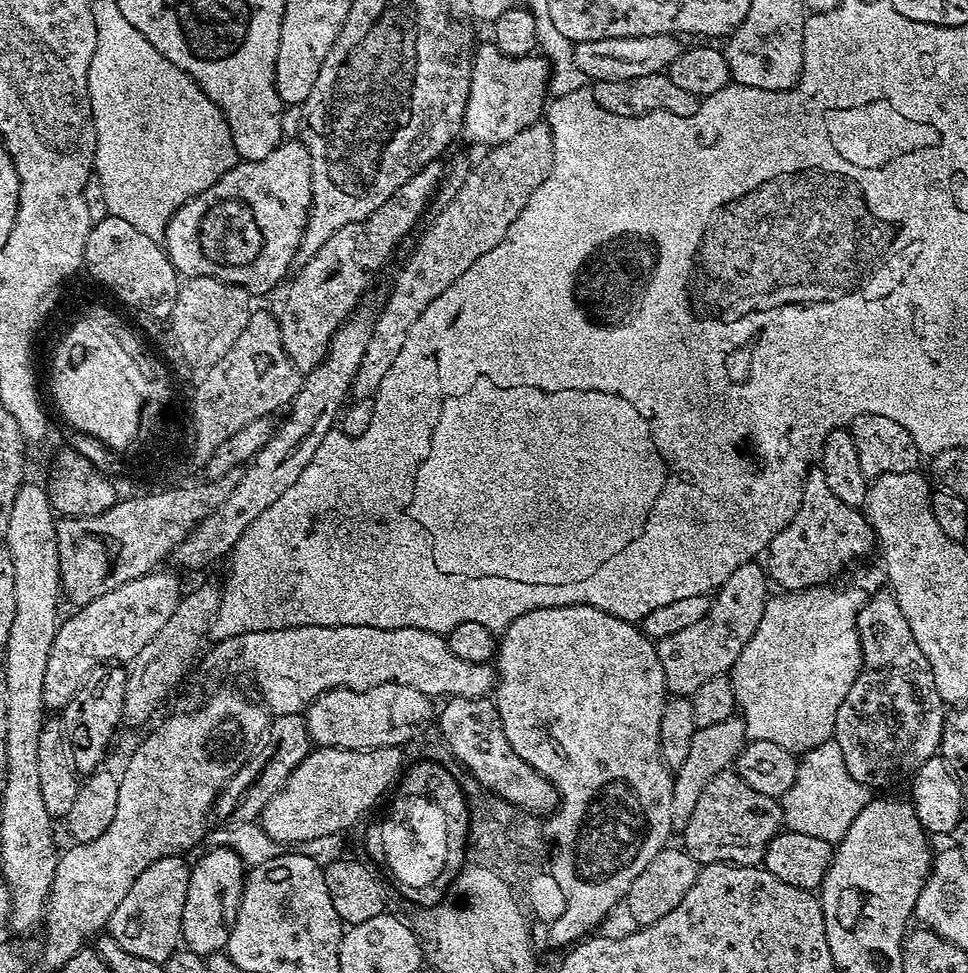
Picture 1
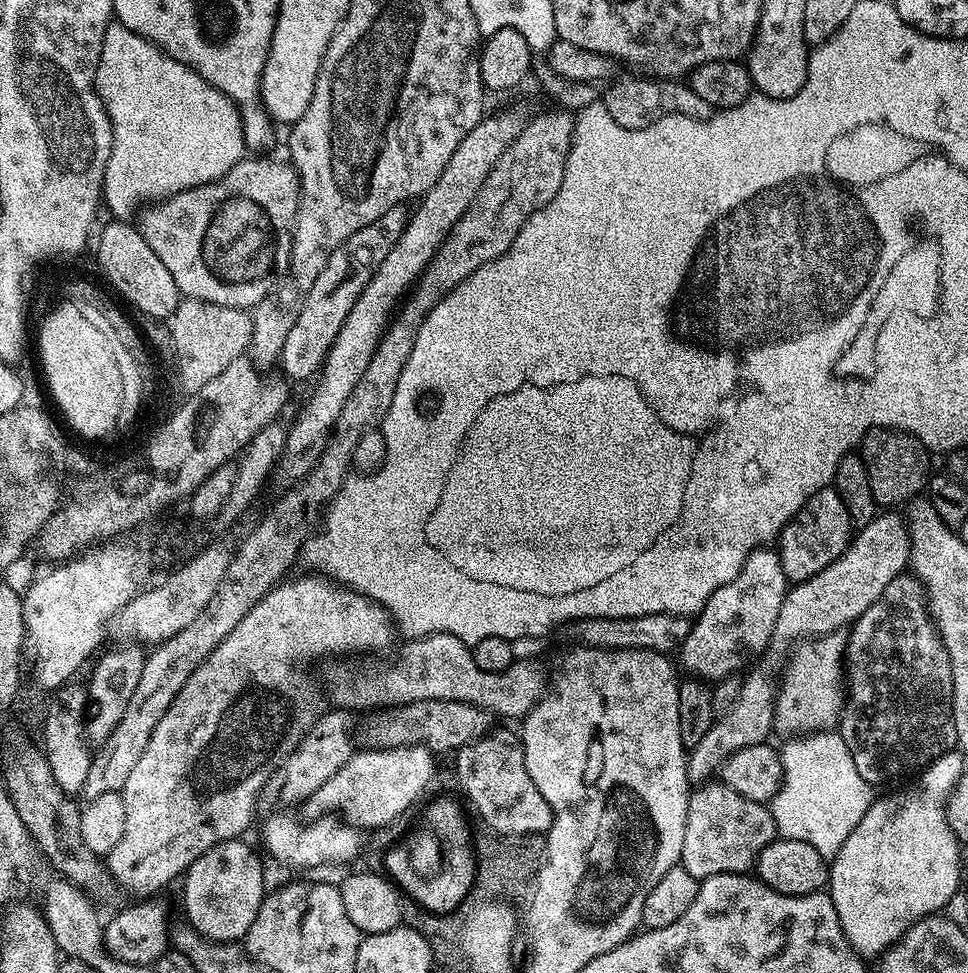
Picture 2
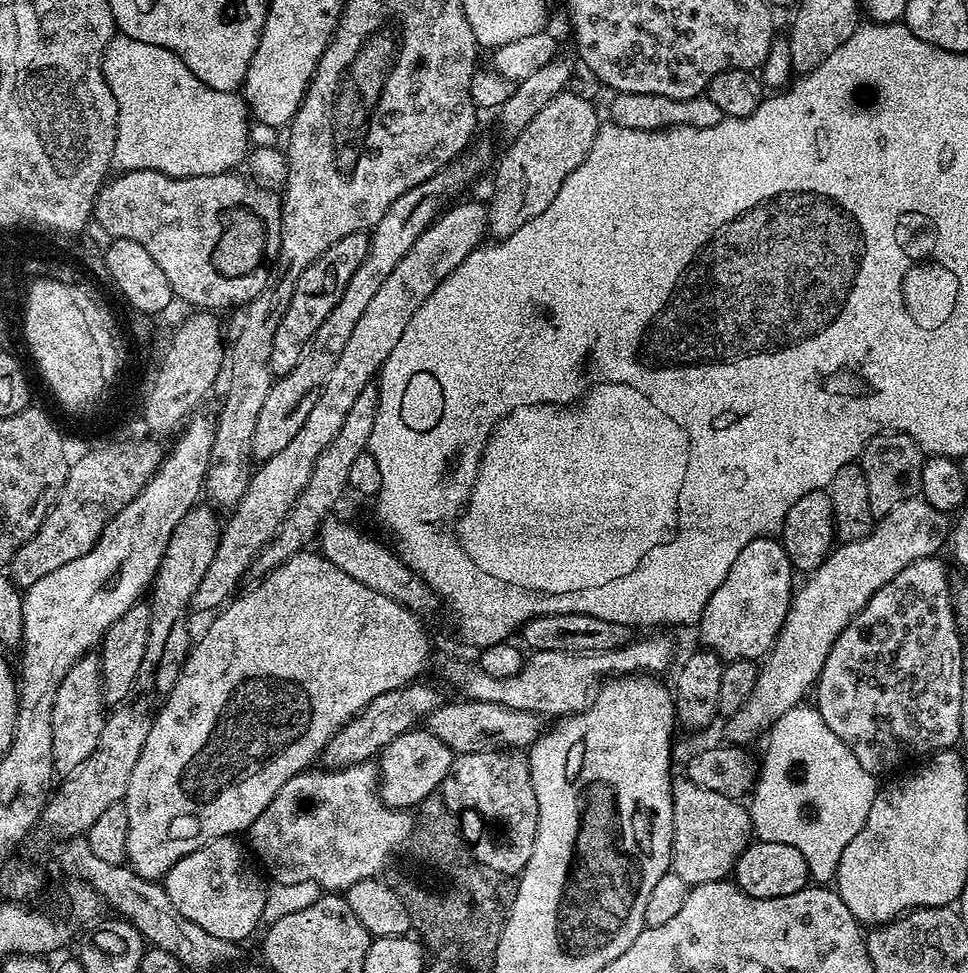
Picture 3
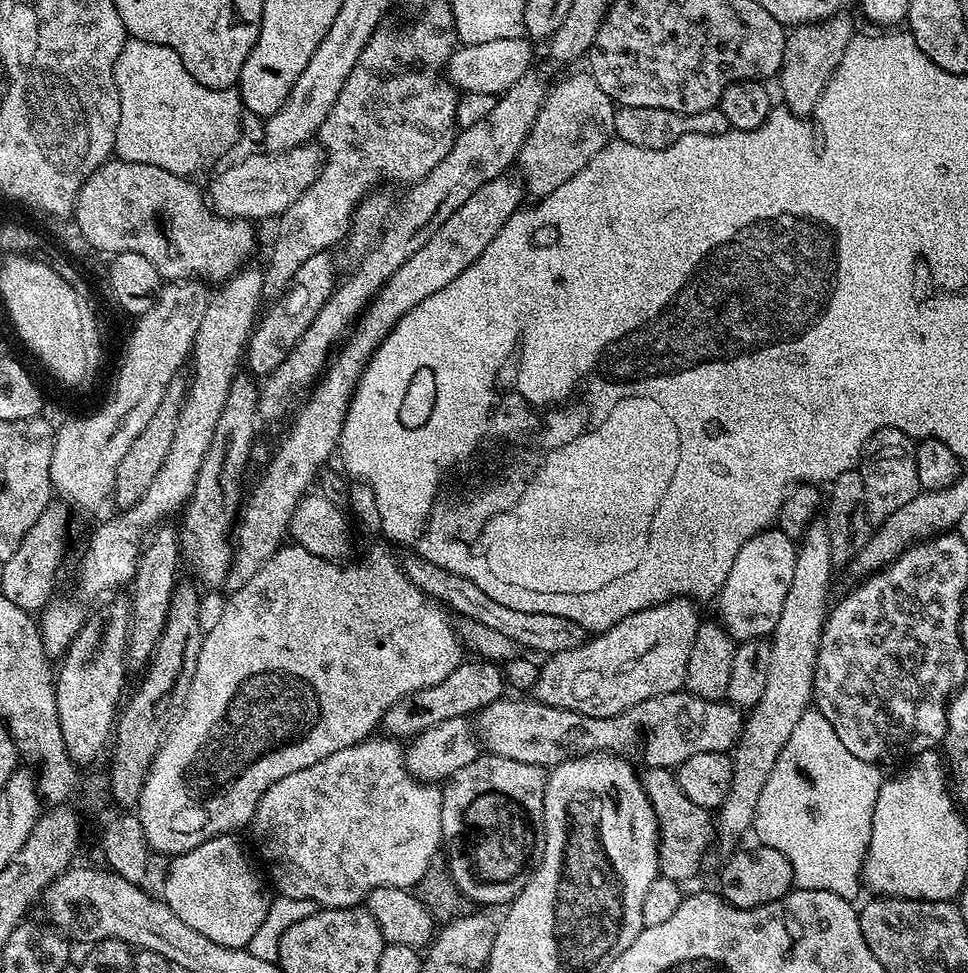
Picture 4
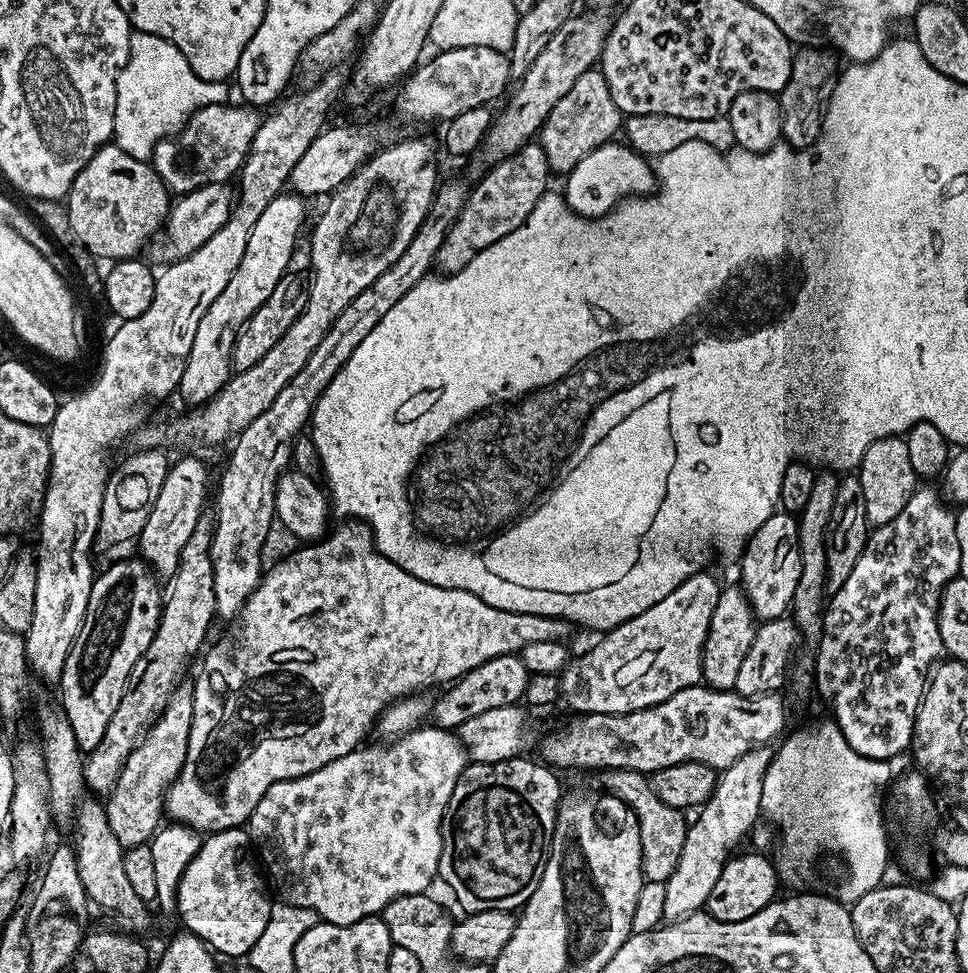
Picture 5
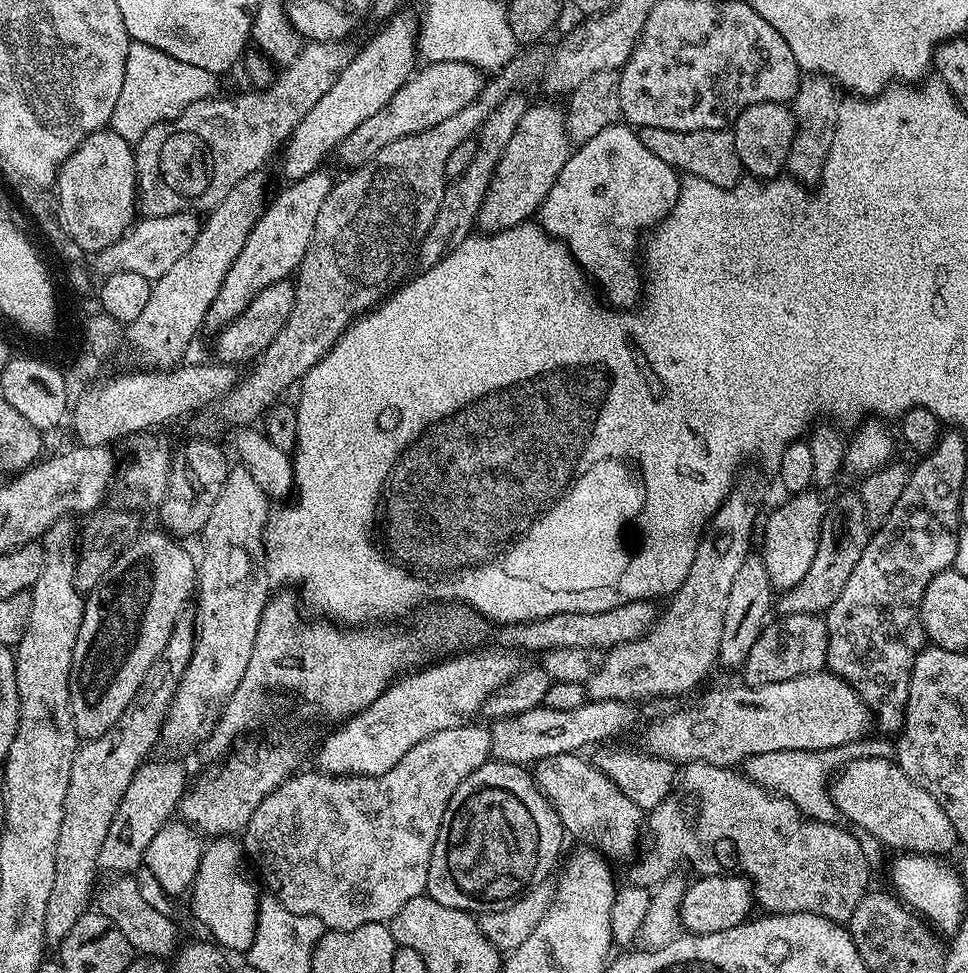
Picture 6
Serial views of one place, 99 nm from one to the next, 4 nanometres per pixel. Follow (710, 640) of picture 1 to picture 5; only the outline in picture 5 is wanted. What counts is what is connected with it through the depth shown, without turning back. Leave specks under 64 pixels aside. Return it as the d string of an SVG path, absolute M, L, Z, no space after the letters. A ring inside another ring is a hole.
M777 510L770 518L766 518L766 522L762 522L762 526L758 526L758 530L744 547L743 556L739 557L739 583L757 621L777 620L792 607L794 589L798 586L798 574L802 574L799 529L797 517L793 513Z

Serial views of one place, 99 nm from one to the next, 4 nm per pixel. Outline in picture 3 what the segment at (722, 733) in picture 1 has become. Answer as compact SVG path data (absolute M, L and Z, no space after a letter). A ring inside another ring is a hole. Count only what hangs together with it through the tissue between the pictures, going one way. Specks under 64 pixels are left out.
M913 498L894 506L894 510L879 517L873 523L870 534L866 534L866 538L849 540L833 547L832 551L828 553L828 557L805 579L808 581L801 588L799 585L795 589L792 605L788 607L784 625L776 635L776 641L772 644L771 650L768 651L767 656L763 657L762 663L759 665L759 667L761 666L760 672L758 668L752 680L752 693L745 698L743 704L733 711L736 713L733 714L732 721L728 724L733 738L736 739L733 741L740 746L747 745L749 743L747 740L751 736L771 729L775 720L782 714L786 714L786 710L801 703L803 696L800 695L807 688L809 691L819 680L820 671L826 662L826 654L830 654L830 646L834 646L838 634L842 634L842 630L846 630L850 621L866 606L866 602L870 602L872 595L878 590L882 590L882 586L886 586L886 582L890 582L890 578L894 578L894 574L902 574L902 570L906 570L906 566L910 566L915 560L921 560L924 556L936 556L943 544L945 547L949 536L949 513L934 510L934 506L930 506L922 498Z

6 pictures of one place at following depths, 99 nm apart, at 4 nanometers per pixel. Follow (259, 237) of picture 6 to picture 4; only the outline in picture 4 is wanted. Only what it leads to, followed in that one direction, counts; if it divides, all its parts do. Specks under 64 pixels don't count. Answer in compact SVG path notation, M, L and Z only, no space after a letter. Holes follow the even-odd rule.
M252 267L241 268L235 276L223 281L217 287L220 288L217 292L213 291L209 295L206 314L202 314L198 334L192 340L192 381L189 379L186 384L184 404L180 407L178 426L174 429L174 442L170 442L170 454L166 454L166 462L162 462L158 478L150 482L150 490L146 490L146 494L142 494L142 498L134 502L134 506L117 511L117 516L110 517L105 524L100 524L93 530L92 537L88 540L88 549L80 560L82 595L103 597L105 594L115 593L112 591L123 584L124 587L131 585L146 533L155 529L163 521L160 520L163 516L172 516L176 511L177 515L192 497L198 466L202 466L202 458L206 458L206 450L210 450L214 426L218 426L218 418L222 414L222 406L226 406L232 381L241 371L248 337L252 334L262 308L264 274L259 267Z

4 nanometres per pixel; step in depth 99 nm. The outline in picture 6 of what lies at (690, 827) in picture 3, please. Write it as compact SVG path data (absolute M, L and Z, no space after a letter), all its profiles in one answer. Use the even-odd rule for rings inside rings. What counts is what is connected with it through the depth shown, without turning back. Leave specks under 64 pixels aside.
M563 752L554 758L542 758L534 765L536 785L539 786L544 797L554 806L558 818L562 822L565 833L569 837L577 836L580 842L588 846L598 846L601 853L612 856L624 856L636 844L636 835L641 835L646 824L645 809L640 808L598 770L591 759L583 760L583 755L574 752Z

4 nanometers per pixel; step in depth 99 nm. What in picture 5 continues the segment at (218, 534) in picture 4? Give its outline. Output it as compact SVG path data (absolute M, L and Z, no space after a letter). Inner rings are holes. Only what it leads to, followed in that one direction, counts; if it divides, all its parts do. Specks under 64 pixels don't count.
M205 514L200 517L198 526L194 526L194 534L190 534L190 539L186 541L186 547L178 558L178 570L170 577L169 584L172 585L168 592L166 588L158 630L150 646L138 658L132 675L128 678L128 688L122 694L122 702L118 702L118 710L114 710L114 718L110 718L106 734L102 734L102 742L98 742L93 752L87 753L84 781L88 784L88 791L93 794L107 794L112 791L126 758L130 758L130 750L138 746L138 742L147 734L162 710L166 710L166 702L170 702L174 690L181 687L183 680L180 679L183 678L192 655L200 647L205 647L208 627L212 620L217 619L214 566L210 558L213 523L213 517Z

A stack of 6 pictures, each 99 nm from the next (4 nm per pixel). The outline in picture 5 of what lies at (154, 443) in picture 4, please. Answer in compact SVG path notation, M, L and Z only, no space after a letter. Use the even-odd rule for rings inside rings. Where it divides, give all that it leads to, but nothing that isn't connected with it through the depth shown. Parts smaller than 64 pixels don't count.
M145 448L132 455L136 456L126 457L117 468L115 465L108 473L108 481L102 494L102 514L98 518L96 531L97 549L116 548L127 540L135 541L142 526L146 526L146 518L150 518L150 510L154 510L154 501L162 490L162 482L166 482L170 467L167 451Z

